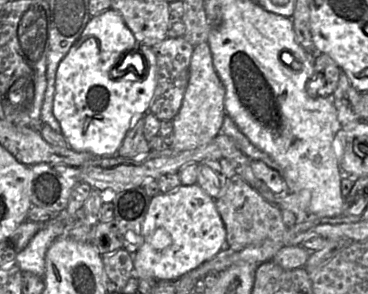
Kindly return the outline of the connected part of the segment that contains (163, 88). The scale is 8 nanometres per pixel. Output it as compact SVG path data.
M165 38L151 47L156 56L156 87L149 112L160 121L172 121L179 112L189 81L189 68L194 47L184 38Z

